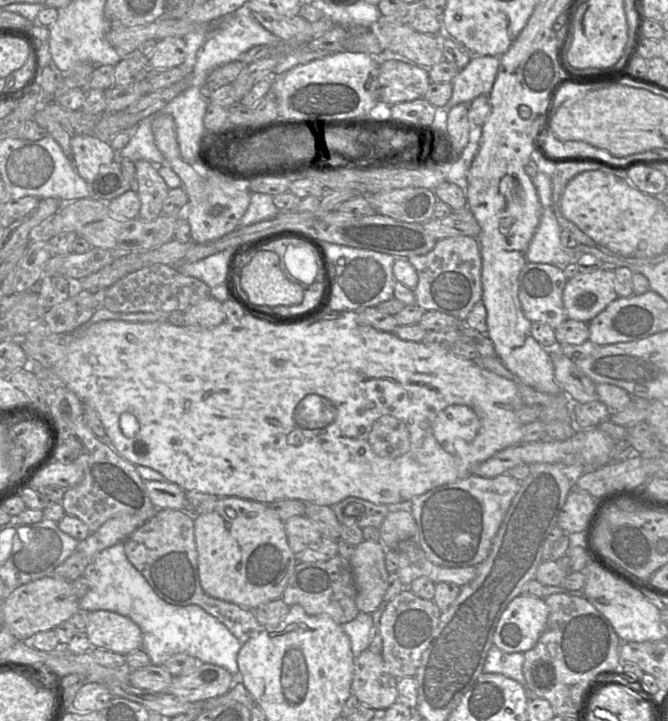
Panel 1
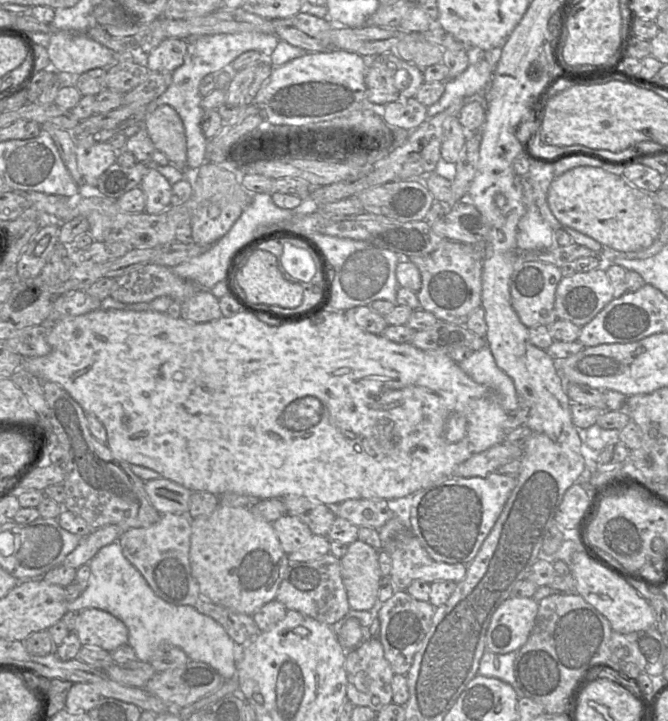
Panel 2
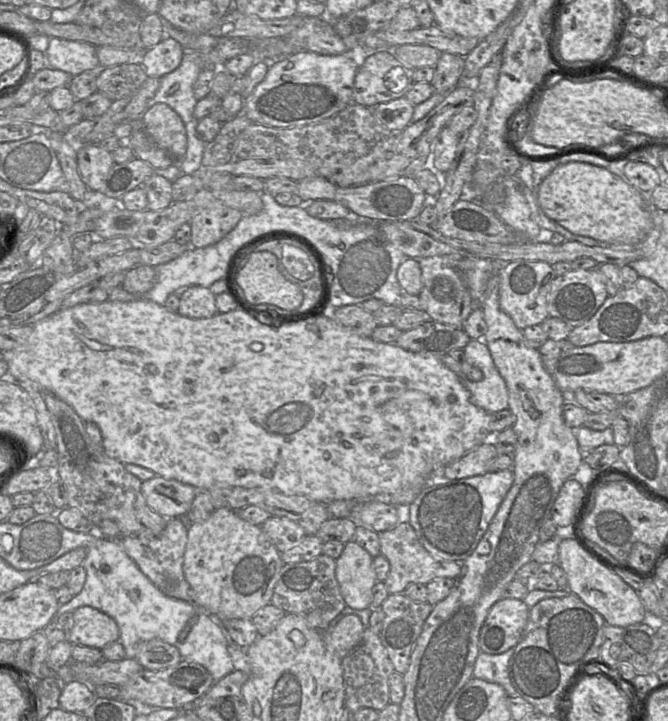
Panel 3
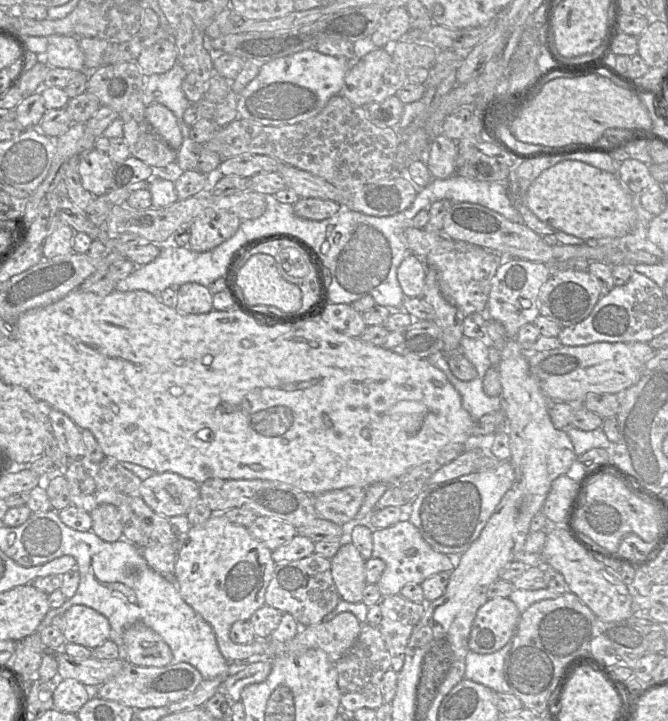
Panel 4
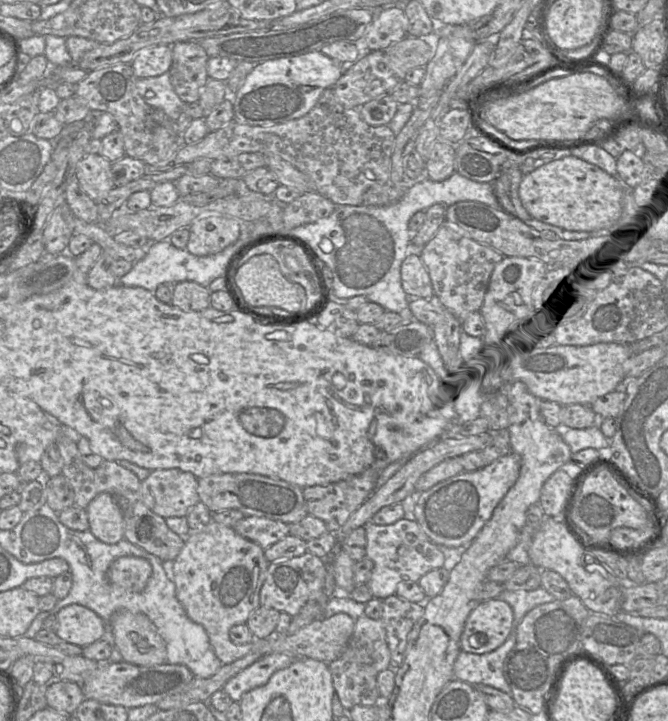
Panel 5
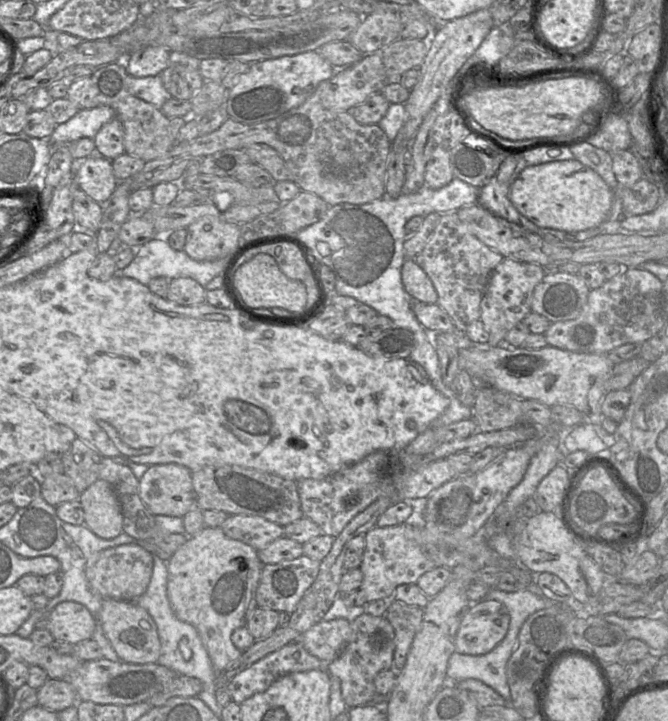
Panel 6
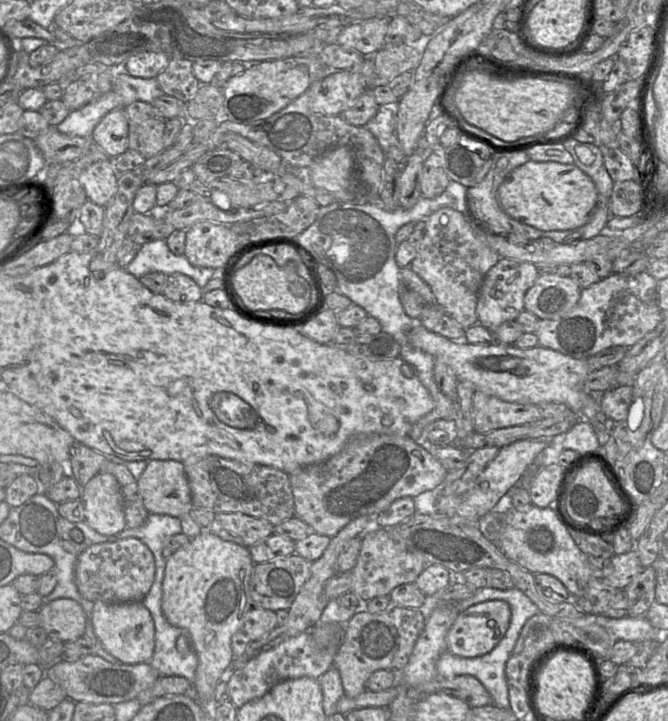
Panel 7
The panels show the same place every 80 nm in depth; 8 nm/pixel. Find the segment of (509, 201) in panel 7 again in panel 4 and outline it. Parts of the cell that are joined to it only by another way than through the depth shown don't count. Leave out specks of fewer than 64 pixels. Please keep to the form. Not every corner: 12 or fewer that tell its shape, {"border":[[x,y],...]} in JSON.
{"border":[[577,160],[543,171],[524,201],[581,239],[636,224],[614,174]]}

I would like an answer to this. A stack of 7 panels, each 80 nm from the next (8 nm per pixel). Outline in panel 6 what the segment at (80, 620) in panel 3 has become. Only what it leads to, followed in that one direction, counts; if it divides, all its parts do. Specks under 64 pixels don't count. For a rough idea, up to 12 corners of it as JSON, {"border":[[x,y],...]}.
{"border":[[83,604],[52,609],[48,631],[75,645],[92,638],[96,618]]}

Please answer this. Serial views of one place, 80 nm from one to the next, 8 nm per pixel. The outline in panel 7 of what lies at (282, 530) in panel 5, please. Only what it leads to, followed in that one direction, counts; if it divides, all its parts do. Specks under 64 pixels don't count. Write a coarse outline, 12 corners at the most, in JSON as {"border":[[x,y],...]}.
{"border":[[239,512],[217,513],[204,530],[249,548],[274,525]]}

